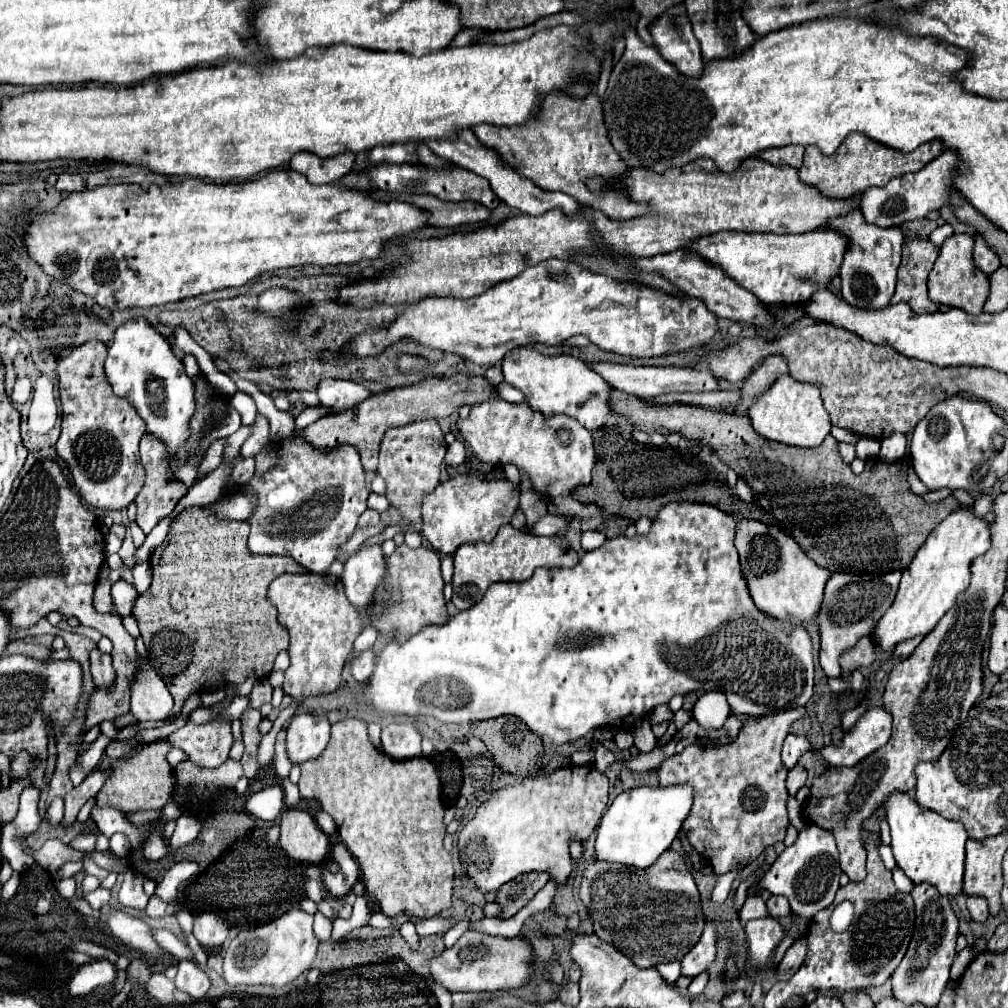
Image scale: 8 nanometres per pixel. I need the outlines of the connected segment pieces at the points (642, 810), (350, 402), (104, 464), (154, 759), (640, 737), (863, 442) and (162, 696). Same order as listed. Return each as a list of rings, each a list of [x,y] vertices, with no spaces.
[[[640,785],[622,791],[600,821],[594,855],[602,861],[616,861],[638,869],[650,867],[680,833],[692,803],[692,785]]]
[[[326,379],[316,389],[322,405],[330,405],[336,411],[344,411],[348,407],[356,407],[356,403],[370,397],[370,391],[364,385],[342,379]]]
[[[88,341],[58,363],[62,433],[56,443],[58,455],[68,463],[74,485],[84,501],[98,509],[126,509],[144,485],[138,443],[146,433],[144,421],[128,401],[116,397],[104,375],[108,347],[102,341]]]
[[[158,739],[158,741],[148,743],[140,753],[136,753],[128,759],[104,759],[104,761],[100,761],[98,769],[100,771],[110,769],[110,775],[96,795],[96,805],[98,807],[112,805],[112,807],[120,809],[122,813],[162,809],[168,803],[170,793],[174,789],[172,767],[166,761],[166,755],[170,749],[172,749],[172,745],[166,739]]]
[[[642,721],[636,731],[634,731],[634,745],[638,747],[638,751],[642,753],[648,753],[656,747],[656,737],[652,733],[652,727],[650,727],[650,721]]]
[[[860,437],[856,443],[857,457],[867,460],[876,457],[880,451],[881,441],[873,437]]]
[[[139,636],[136,640],[136,653],[144,663],[144,671],[136,675],[136,683],[132,683],[132,699],[130,709],[138,717],[138,721],[164,721],[174,707],[174,699],[166,689],[166,683],[158,677],[154,667],[148,661],[146,647]]]

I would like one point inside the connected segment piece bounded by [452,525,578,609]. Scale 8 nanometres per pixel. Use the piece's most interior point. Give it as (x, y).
(513, 555)

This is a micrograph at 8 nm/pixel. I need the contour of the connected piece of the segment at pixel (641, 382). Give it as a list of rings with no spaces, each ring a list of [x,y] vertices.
[[[592,361],[588,365],[592,365],[592,369],[614,389],[636,397],[656,397],[672,391],[718,391],[718,381],[708,371],[696,371],[688,367],[636,367],[612,361]]]

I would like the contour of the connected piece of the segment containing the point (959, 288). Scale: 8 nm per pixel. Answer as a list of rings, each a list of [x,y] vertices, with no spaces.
[[[966,233],[952,235],[950,239],[944,241],[940,255],[934,263],[934,269],[930,271],[930,277],[928,277],[930,301],[934,301],[938,305],[958,307],[970,315],[982,313],[982,307],[984,307],[988,291],[990,291],[990,283],[988,283],[988,277],[974,265],[972,249],[974,249],[974,239],[972,239],[972,235],[966,235]]]

